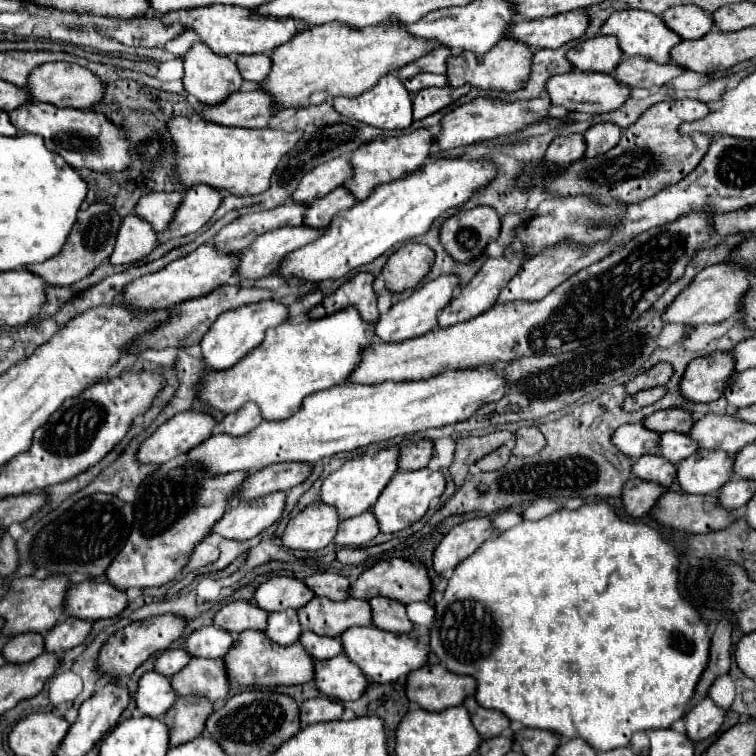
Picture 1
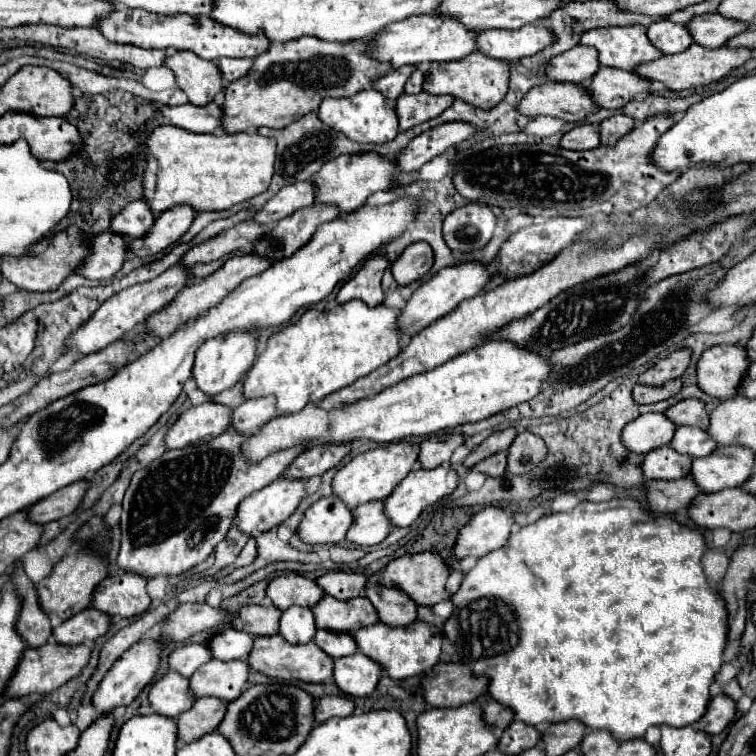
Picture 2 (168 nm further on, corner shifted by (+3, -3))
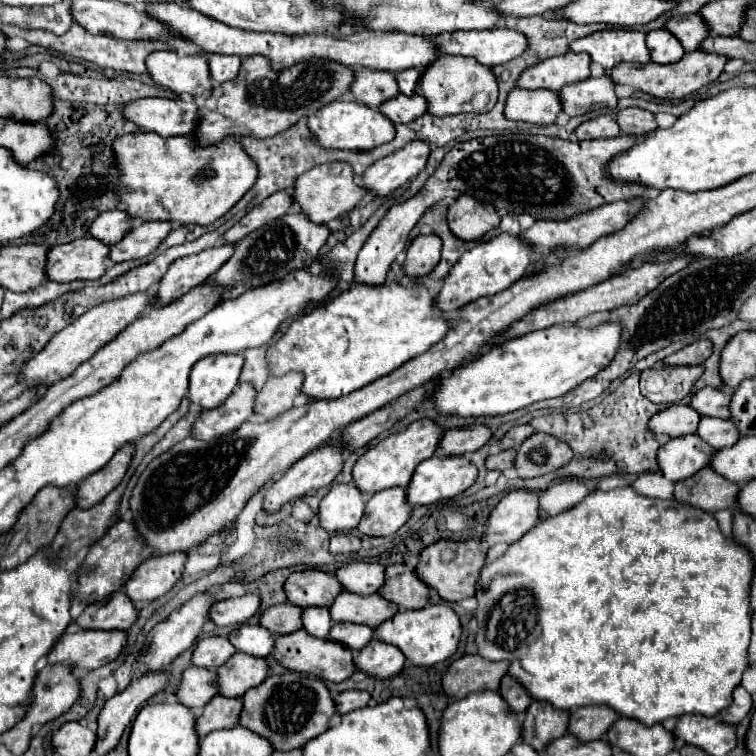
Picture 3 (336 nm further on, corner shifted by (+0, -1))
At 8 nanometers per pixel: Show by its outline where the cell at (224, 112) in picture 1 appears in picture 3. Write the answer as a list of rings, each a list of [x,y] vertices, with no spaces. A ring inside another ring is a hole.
[[[136,99],[122,105],[126,121],[142,131],[152,131],[162,137],[190,135],[196,129],[198,105],[182,99]]]

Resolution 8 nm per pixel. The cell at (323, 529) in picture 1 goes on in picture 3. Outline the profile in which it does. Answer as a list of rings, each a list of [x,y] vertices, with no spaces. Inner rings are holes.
[[[338,483],[320,503],[320,525],[330,533],[352,531],[364,515],[366,499],[354,483]]]

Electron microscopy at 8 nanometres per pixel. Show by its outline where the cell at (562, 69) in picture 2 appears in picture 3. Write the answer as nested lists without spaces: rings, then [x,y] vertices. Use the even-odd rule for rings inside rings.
[[[564,53],[560,57],[538,61],[528,67],[518,77],[520,89],[550,89],[560,91],[560,87],[578,83],[590,77],[590,59],[584,53]]]

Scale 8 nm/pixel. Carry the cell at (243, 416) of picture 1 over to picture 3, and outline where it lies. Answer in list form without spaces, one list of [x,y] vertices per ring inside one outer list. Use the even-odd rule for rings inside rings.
[[[290,371],[288,375],[270,375],[266,385],[256,397],[256,413],[264,419],[274,419],[292,407],[294,397],[300,393],[304,373]]]

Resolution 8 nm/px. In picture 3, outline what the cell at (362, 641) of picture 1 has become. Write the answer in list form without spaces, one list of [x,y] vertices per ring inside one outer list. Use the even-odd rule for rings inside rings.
[[[442,603],[426,605],[424,609],[416,609],[416,611],[400,611],[376,629],[376,637],[396,645],[412,665],[420,665],[420,667],[432,667],[440,661],[450,659],[458,649],[460,635],[462,635],[462,625],[456,611]]]

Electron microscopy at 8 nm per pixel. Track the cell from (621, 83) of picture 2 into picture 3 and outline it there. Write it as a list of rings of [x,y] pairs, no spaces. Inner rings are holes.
[[[602,75],[598,79],[588,77],[586,81],[562,87],[558,91],[562,111],[568,117],[586,115],[592,109],[614,109],[616,107],[616,95],[614,95],[614,83],[608,83],[608,75]]]

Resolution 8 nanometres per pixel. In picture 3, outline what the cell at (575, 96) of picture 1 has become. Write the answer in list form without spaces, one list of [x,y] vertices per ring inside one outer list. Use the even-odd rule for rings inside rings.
[[[514,89],[508,93],[504,107],[506,119],[538,123],[538,125],[554,123],[558,113],[560,113],[560,103],[556,103],[554,91]]]

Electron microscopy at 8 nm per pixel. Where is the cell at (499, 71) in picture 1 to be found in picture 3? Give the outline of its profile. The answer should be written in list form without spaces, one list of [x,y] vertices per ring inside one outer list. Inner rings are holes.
[[[440,55],[432,65],[422,73],[416,93],[428,101],[428,113],[436,117],[458,115],[458,113],[486,113],[496,105],[498,99],[498,83],[488,67],[480,67],[474,59]]]

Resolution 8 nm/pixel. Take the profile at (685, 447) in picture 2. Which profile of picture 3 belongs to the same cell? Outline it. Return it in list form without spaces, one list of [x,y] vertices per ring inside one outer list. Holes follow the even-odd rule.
[[[702,417],[698,425],[698,435],[716,449],[732,447],[740,439],[740,431],[732,419]]]

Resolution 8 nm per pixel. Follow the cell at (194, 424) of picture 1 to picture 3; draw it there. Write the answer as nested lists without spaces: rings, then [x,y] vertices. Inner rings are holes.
[[[242,383],[242,387],[236,387],[236,391],[226,399],[226,403],[212,411],[200,413],[198,421],[194,423],[194,437],[214,439],[236,431],[244,421],[254,415],[254,399],[254,385]]]

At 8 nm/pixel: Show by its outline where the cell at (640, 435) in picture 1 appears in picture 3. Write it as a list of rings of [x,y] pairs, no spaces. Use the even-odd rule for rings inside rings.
[[[672,405],[652,417],[652,431],[656,431],[656,435],[664,433],[668,437],[680,437],[696,433],[698,423],[700,413],[696,413],[696,409],[690,405]]]

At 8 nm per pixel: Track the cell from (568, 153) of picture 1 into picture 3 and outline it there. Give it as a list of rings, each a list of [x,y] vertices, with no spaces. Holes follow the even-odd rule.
[[[600,115],[594,117],[586,123],[582,123],[574,135],[584,141],[584,139],[604,139],[604,137],[618,137],[620,135],[620,127],[616,123],[616,119],[612,115]]]

